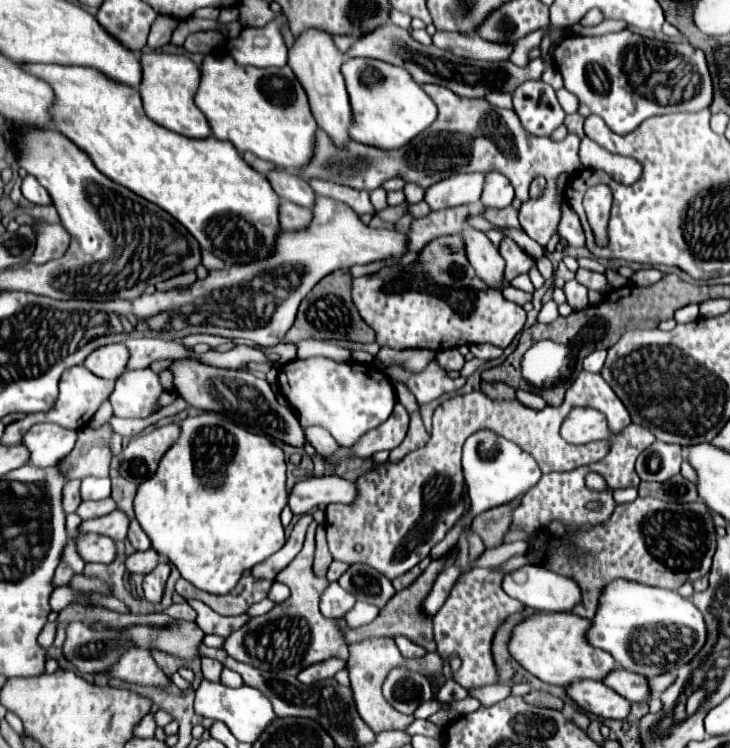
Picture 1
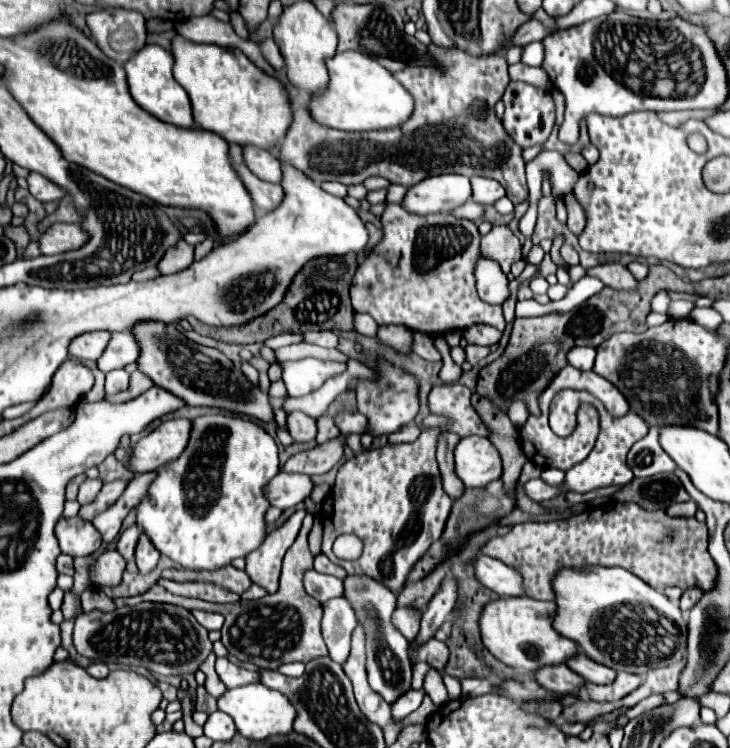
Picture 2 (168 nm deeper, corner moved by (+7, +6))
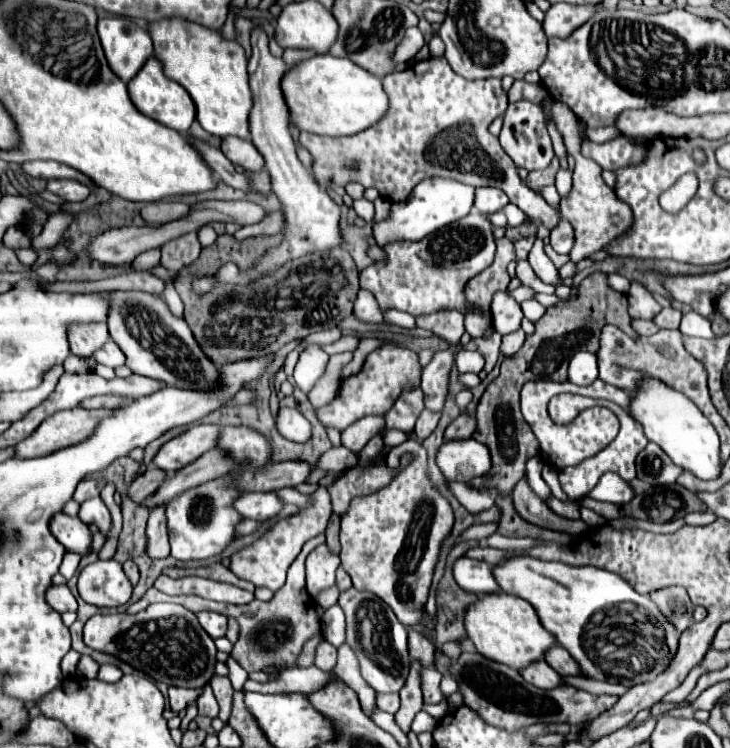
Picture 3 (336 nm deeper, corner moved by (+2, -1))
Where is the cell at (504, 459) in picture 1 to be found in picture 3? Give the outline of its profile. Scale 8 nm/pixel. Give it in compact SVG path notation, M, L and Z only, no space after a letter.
M459 439L459 441L443 441L435 455L435 463L451 481L465 481L489 473L491 457L489 449L475 439Z

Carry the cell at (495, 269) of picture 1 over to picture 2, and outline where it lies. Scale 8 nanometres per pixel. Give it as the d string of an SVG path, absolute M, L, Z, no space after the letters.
M480 256L476 270L476 288L478 296L490 304L502 304L508 298L508 278L506 274L498 268L498 262Z

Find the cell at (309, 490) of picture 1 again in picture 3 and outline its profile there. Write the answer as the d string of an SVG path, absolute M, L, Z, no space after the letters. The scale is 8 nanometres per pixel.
M243 493L231 507L235 507L235 511L243 515L243 519L267 521L281 511L283 503L277 499L275 493Z

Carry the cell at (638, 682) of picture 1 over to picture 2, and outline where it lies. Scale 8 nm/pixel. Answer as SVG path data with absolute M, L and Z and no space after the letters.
M580 652L580 656L576 656L576 658L572 658L568 662L568 668L578 672L586 682L592 682L592 684L612 684L616 678L616 672L612 668L606 668L604 664L590 660L584 652Z

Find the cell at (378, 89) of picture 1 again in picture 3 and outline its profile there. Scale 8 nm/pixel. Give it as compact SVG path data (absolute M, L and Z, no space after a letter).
M329 53L315 55L307 59L307 63L291 67L283 75L281 87L287 99L287 107L291 109L291 125L295 125L299 131L315 135L355 135L377 123L389 107L379 77L371 75L363 67L357 67L349 59L339 59Z

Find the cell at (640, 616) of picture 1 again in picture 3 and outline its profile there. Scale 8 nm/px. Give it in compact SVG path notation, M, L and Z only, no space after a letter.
M515 555L515 559L507 559L507 563L499 563L499 567L493 567L493 575L499 583L499 589L509 595L517 595L533 605L541 625L551 635L555 635L555 641L571 653L579 667L583 667L583 677L587 679L633 687L655 679L677 653L675 627L665 619L665 615L647 595L637 593L629 583L625 583L619 575L613 575L611 571L597 567L573 567L559 561L551 563L543 559L531 559L529 555Z

